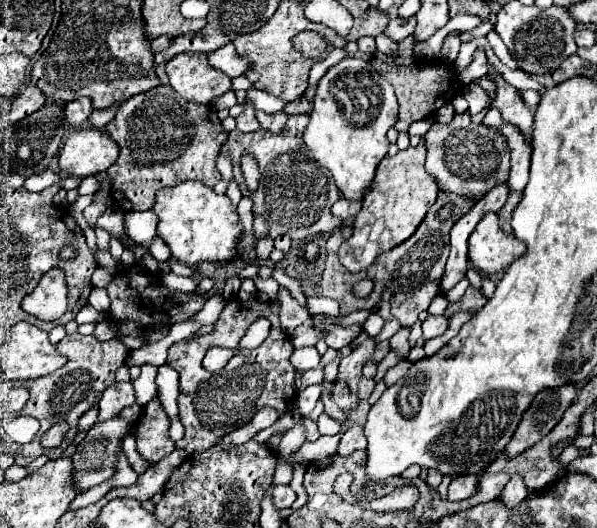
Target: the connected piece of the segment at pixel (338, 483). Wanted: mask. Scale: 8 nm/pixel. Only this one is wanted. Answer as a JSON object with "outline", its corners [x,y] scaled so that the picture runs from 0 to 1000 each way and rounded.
{"outline":[[[571,898],[571,902],[561,909],[561,932],[564,932],[578,951],[595,955],[595,951],[601,951],[601,947],[598,947],[595,939],[588,939],[588,932],[585,932],[588,913],[591,913],[591,902],[588,902],[588,898]]]}

